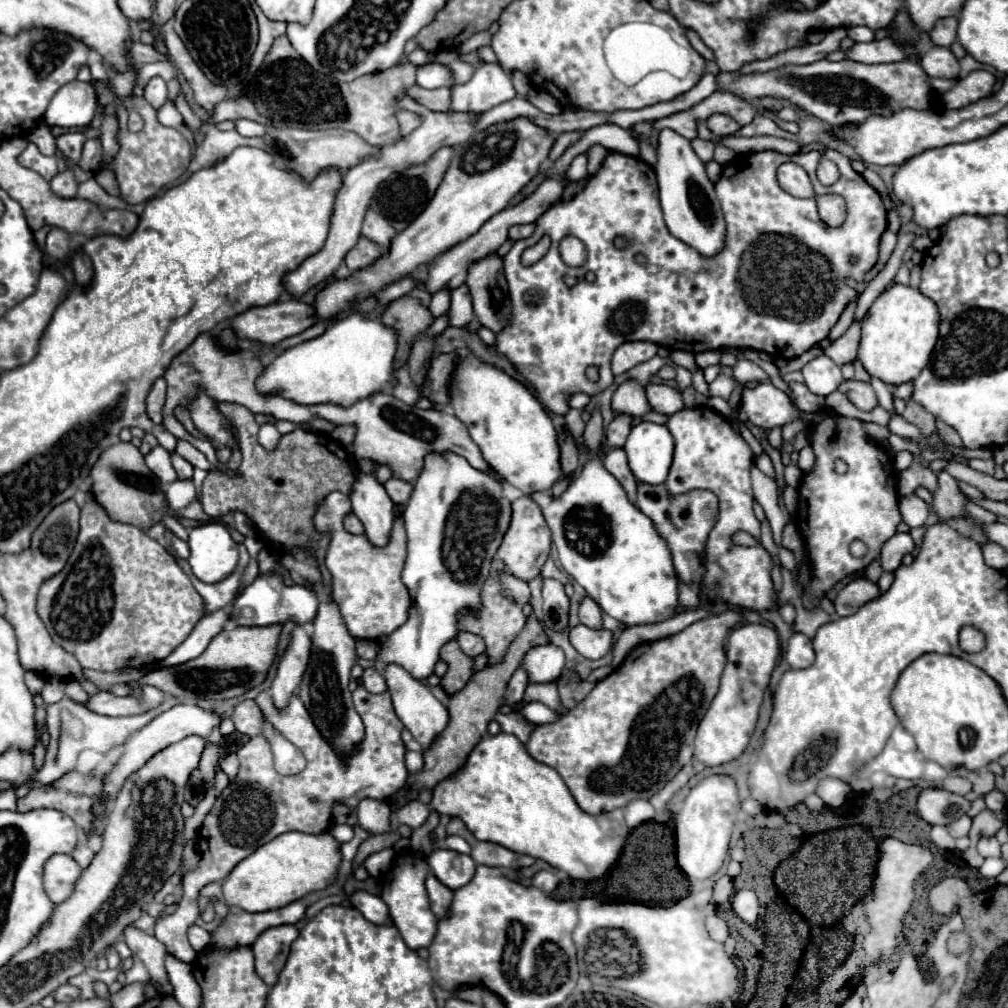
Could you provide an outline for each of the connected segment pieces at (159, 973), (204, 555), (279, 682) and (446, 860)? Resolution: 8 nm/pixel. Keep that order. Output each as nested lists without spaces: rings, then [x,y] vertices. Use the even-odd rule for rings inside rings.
[[[129,924],[123,930],[123,940],[135,952],[135,956],[141,958],[141,962],[147,966],[151,978],[157,980],[165,992],[169,992],[169,982],[165,980],[165,966],[163,966],[165,948],[161,948],[161,942],[155,936],[149,936],[141,928],[137,928],[135,924]]]
[[[219,522],[193,528],[187,544],[191,548],[191,570],[201,582],[221,582],[237,568],[237,544],[227,532],[227,528]]]
[[[297,626],[293,630],[291,646],[287,648],[285,656],[279,662],[277,676],[273,680],[273,688],[269,690],[277,710],[287,708],[289,698],[293,696],[295,688],[303,680],[309,658],[311,658],[311,636],[307,634],[307,630],[303,626]]]
[[[437,848],[427,858],[433,874],[451,890],[461,888],[461,884],[467,884],[473,878],[475,872],[475,860],[467,854],[459,854],[455,850]]]

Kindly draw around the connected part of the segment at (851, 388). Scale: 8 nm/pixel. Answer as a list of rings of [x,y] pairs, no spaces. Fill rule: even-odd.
[[[845,380],[839,390],[859,408],[865,412],[871,412],[877,406],[877,396],[871,388],[871,384],[867,382],[859,382],[859,380]]]

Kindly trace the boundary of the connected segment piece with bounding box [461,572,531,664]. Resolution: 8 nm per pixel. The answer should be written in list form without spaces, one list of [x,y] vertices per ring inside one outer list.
[[[501,572],[497,576],[489,576],[485,588],[481,592],[481,610],[477,614],[461,614],[461,630],[483,636],[487,644],[487,664],[503,662],[511,642],[521,634],[527,624],[527,616],[523,614],[523,606],[531,600],[531,590],[525,580],[515,578],[509,572]]]

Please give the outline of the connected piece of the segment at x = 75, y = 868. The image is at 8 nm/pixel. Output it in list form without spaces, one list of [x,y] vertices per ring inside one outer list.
[[[69,854],[51,856],[45,864],[45,874],[43,874],[45,890],[49,892],[49,898],[55,904],[65,902],[73,894],[81,874],[83,874],[81,866]]]

